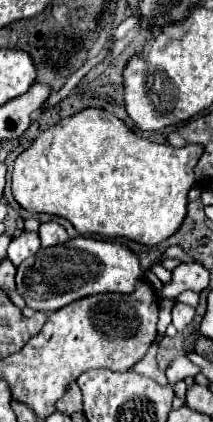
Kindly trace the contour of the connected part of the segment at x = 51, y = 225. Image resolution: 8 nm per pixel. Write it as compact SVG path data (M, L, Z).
M48 221L48 223L42 223L40 225L40 241L42 241L42 247L54 247L54 245L60 245L60 243L66 243L70 241L70 235L66 233L66 229L54 221Z

